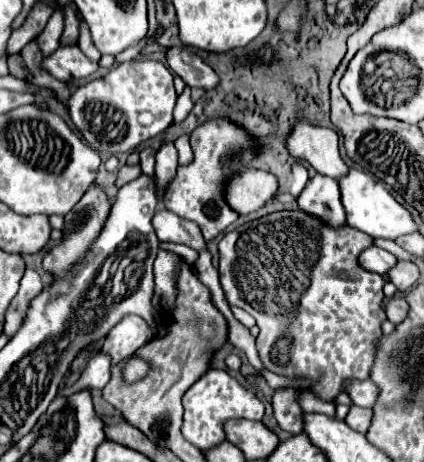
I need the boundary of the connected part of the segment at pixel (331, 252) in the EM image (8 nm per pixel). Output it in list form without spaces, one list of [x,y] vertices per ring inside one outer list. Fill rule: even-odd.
[[[302,209],[276,211],[244,223],[228,231],[218,243],[220,285],[230,305],[248,311],[256,319],[256,325],[260,327],[256,347],[264,367],[284,377],[312,379],[310,387],[280,387],[272,397],[278,425],[292,435],[298,435],[304,429],[304,411],[298,403],[302,391],[312,391],[324,401],[334,401],[336,395],[344,393],[344,381],[370,379],[378,341],[382,337],[382,323],[386,321],[386,311],[382,305],[386,279],[358,263],[360,253],[372,245],[374,239],[370,235],[360,233],[350,225],[342,225],[340,229],[330,227],[320,221],[320,217],[314,217]]]

